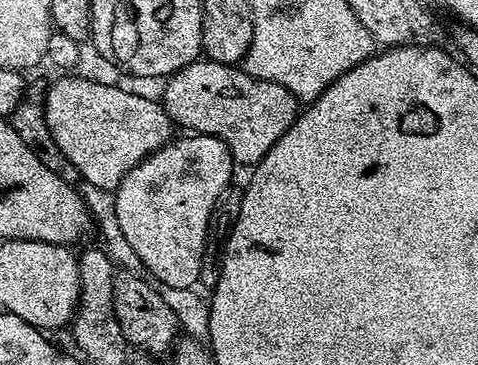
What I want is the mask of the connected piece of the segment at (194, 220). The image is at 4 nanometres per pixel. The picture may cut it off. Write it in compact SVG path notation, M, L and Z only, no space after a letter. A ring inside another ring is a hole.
M184 134L181 140L173 138L138 161L122 178L115 193L116 224L120 227L121 238L130 247L136 248L137 258L144 263L143 271L153 281L166 280L170 286L183 288L193 287L199 281L210 218L218 198L222 198L224 191L233 183L232 168L234 161L226 142L213 136Z

